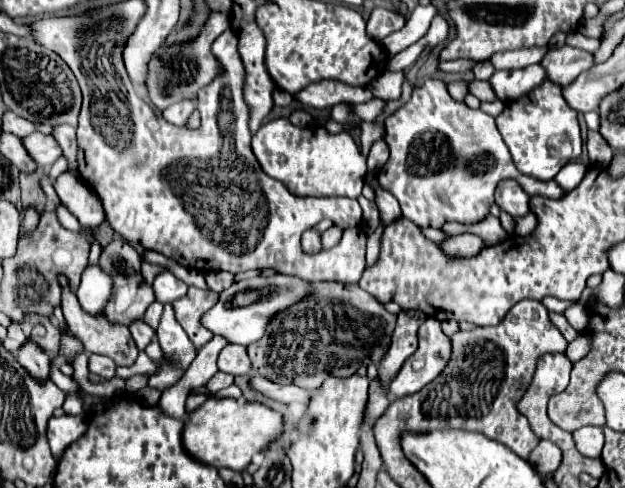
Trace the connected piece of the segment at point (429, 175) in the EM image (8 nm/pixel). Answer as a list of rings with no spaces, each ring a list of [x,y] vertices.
[[[428,79],[424,85],[414,87],[410,101],[386,119],[384,141],[390,147],[390,159],[380,169],[378,183],[400,201],[402,215],[424,229],[426,227],[440,229],[448,221],[458,223],[482,221],[490,213],[490,207],[494,203],[496,185],[504,179],[518,181],[524,187],[524,191],[532,197],[542,195],[560,199],[564,195],[564,189],[554,181],[538,181],[530,175],[520,173],[510,157],[510,151],[506,149],[502,135],[496,129],[494,117],[486,115],[480,109],[470,109],[464,101],[452,99],[446,83],[440,79]]]

